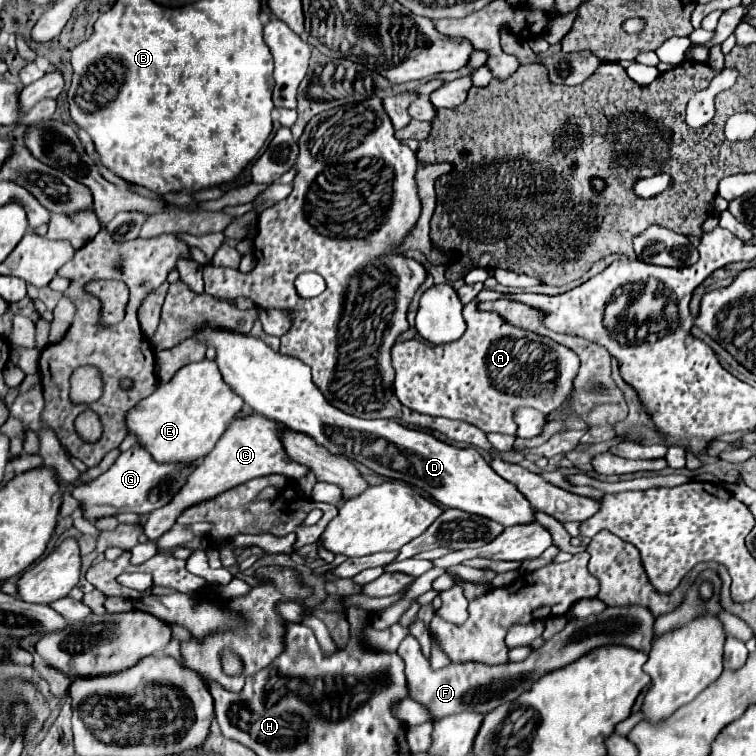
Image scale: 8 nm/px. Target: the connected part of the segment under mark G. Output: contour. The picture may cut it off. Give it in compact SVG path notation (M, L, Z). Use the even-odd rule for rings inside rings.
M133 446L115 460L115 464L101 474L99 478L87 482L85 486L73 488L73 498L79 500L83 508L83 516L87 520L95 520L101 516L115 516L119 512L135 512L149 514L173 500L173 496L183 488L189 474L195 470L195 464L173 464L173 462L157 462L143 446Z

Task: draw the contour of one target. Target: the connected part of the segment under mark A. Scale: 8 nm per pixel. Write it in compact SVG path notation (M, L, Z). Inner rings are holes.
M477 296L469 304L465 305L462 315L467 324L465 334L449 344L425 344L419 340L405 340L393 346L393 368L397 372L395 376L395 394L399 402L415 412L429 414L429 416L443 416L451 420L463 420L467 424L477 426L485 434L501 432L515 436L515 422L513 422L513 408L515 406L533 406L541 410L543 414L551 414L555 406L559 404L555 400L555 394L559 390L553 390L553 380L559 378L559 388L569 388L573 384L573 378L579 370L579 358L573 350L553 342L551 338L545 338L505 322L497 312L481 312L477 310ZM537 341L541 343L541 350L535 356Z

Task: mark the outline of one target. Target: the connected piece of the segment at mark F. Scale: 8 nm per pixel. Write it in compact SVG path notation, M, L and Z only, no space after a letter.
M611 606L611 608L605 608L601 614L569 620L561 632L557 632L551 640L547 640L539 650L533 650L523 662L517 662L517 664L507 662L499 666L483 666L479 662L461 662L461 664L449 664L443 670L431 670L429 660L423 656L419 642L413 636L409 636L409 630L403 626L391 626L383 632L377 632L371 626L371 634L367 634L367 638L371 638L371 646L387 652L391 650L395 652L397 646L401 644L397 652L405 662L405 674L409 680L411 698L427 706L437 718L443 718L457 712L487 714L489 710L495 710L505 702L513 702L521 694L529 692L531 686L541 676L575 662L577 658L581 658L583 654L587 654L597 646L623 644L633 650L649 652L655 638L653 626L655 626L655 616L643 606Z

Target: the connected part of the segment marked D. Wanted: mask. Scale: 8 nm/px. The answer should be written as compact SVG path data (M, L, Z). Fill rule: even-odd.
M207 330L207 334L197 336L201 342L215 346L223 380L245 400L253 412L281 422L295 432L311 436L331 454L357 460L385 478L405 480L407 484L425 490L447 508L479 514L503 526L527 524L533 520L535 510L525 496L519 494L519 490L515 490L515 486L503 480L497 472L493 472L493 468L475 448L451 446L427 432L405 428L393 420L363 420L337 410L313 384L311 368L307 364L293 356L273 352L259 338L225 334L223 330Z

